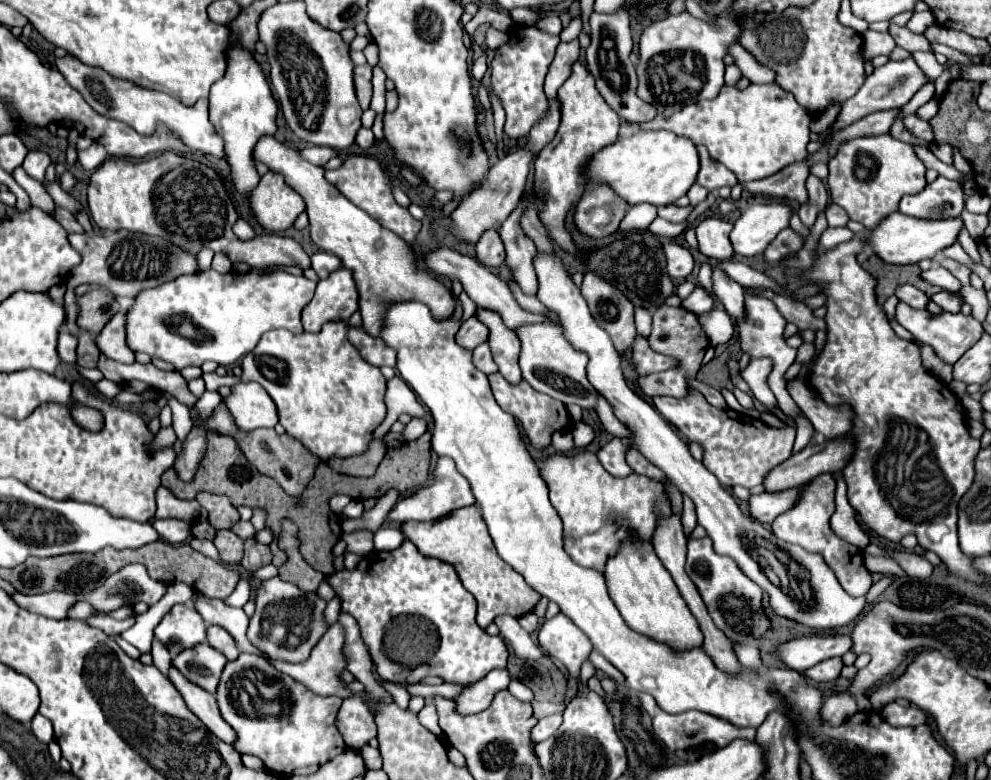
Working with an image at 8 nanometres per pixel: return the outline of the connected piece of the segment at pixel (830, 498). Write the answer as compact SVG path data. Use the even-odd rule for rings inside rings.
M830 473L818 475L816 479L808 481L808 485L804 485L804 495L800 495L800 503L796 503L792 511L786 511L784 515L778 515L774 519L772 533L778 539L784 539L786 543L794 543L804 547L806 551L820 553L826 565L838 577L842 589L852 597L862 597L872 587L872 577L870 577L870 571L864 567L862 551L856 545L850 545L848 541L840 539L830 529L830 515L834 513L834 489L836 489L836 481Z

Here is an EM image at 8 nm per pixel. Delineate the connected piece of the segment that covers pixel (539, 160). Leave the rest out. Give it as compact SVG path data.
M576 61L572 65L572 75L566 79L566 83L558 89L560 99L560 127L556 131L556 137L540 151L536 157L534 169L534 195L538 197L538 215L542 223L546 225L550 237L562 245L566 251L574 253L574 245L570 239L570 233L564 231L564 217L566 211L580 199L584 187L582 187L582 175L580 167L584 167L586 159L600 151L602 147L614 143L618 139L620 119L612 107L604 101L600 91L596 91L592 73Z

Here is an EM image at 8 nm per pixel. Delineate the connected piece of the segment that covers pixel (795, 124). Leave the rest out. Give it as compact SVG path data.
M750 83L746 89L738 89L736 85L724 85L720 89L720 93L716 95L716 99L696 101L692 105L686 105L682 111L674 113L670 119L656 117L648 123L642 123L640 127L642 129L668 129L680 137L692 139L696 145L706 145L712 159L726 165L730 171L736 173L740 183L744 183L744 181L770 177L792 163L806 161L808 159L806 145L810 141L809 125L811 121L812 117L808 113L804 113L804 107L800 107L796 103L794 95L790 91L784 91L778 83L766 83L766 85Z

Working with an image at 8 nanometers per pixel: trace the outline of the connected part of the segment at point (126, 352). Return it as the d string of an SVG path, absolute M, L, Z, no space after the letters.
M118 311L110 323L94 337L94 343L98 345L100 353L106 355L112 361L132 363L134 351L126 345L126 333L124 333L124 311Z

